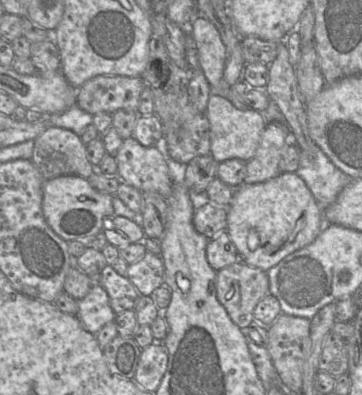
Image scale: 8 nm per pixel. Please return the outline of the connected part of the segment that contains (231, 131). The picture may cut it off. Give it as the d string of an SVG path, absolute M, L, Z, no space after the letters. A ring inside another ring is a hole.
M211 93L206 116L210 124L210 155L218 163L233 158L248 161L254 156L266 125L262 113L250 108L239 110L226 98Z

